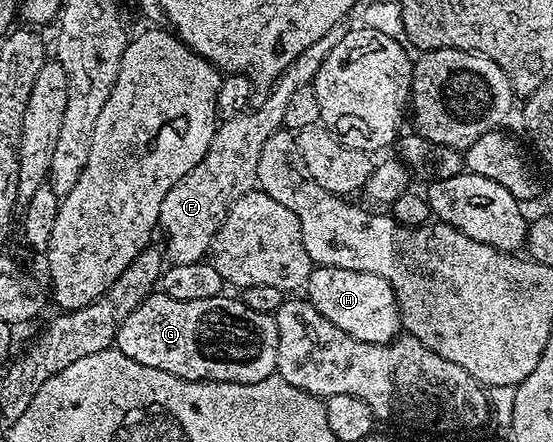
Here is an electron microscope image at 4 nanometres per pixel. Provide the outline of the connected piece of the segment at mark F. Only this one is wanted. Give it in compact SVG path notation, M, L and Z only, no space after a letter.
M347 22L334 25L326 37L314 41L310 49L298 53L298 57L290 66L280 74L274 86L267 92L268 95L256 108L241 110L238 117L230 117L223 120L217 126L214 137L210 141L210 149L190 169L186 177L182 177L166 193L160 210L159 230L164 230L168 238L166 255L172 263L178 265L190 265L201 262L212 250L212 239L216 231L222 225L226 213L246 193L257 190L258 184L258 157L262 157L262 145L270 141L270 137L284 127L286 108L294 89L307 87L312 82L312 76L318 69L322 69L322 61L330 57L330 49L346 37L350 27Z

